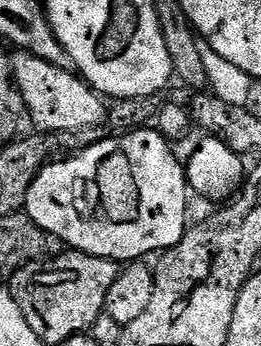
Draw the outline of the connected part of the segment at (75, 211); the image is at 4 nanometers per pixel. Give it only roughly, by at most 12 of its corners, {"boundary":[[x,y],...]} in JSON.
{"boundary":[[161,132],[47,163],[25,215],[138,262],[182,241],[187,169]]}

